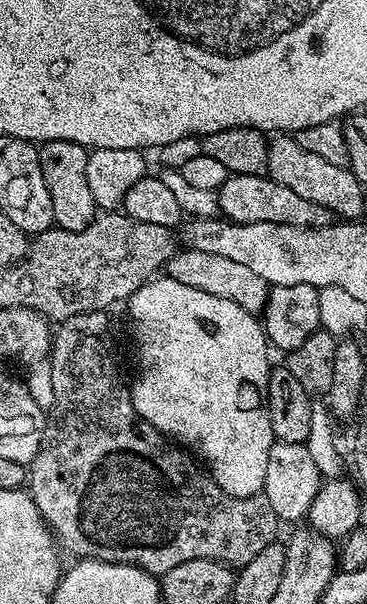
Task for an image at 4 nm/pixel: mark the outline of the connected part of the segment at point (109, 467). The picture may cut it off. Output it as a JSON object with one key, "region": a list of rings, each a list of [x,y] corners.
{"region":[[[101,310],[81,312],[77,316],[69,316],[69,320],[58,323],[53,330],[49,355],[52,368],[53,404],[51,410],[46,411],[45,414],[43,439],[37,456],[29,463],[29,493],[44,522],[53,531],[54,537],[61,543],[64,551],[72,550],[73,553],[79,554],[75,556],[96,558],[102,562],[120,562],[130,566],[140,566],[142,570],[148,570],[156,576],[169,572],[169,568],[177,568],[177,564],[185,564],[185,560],[217,560],[232,568],[249,564],[249,560],[253,560],[253,556],[257,556],[261,548],[276,541],[278,534],[275,533],[278,532],[279,526],[281,527],[280,518],[273,512],[269,500],[262,492],[244,498],[229,496],[229,492],[225,492],[217,485],[210,473],[184,447],[176,444],[157,428],[153,428],[153,424],[146,422],[135,411],[128,383],[126,381],[123,383],[123,378],[119,375],[119,366],[115,363],[115,354],[111,351],[110,340],[107,339],[107,317],[108,315]]]}

